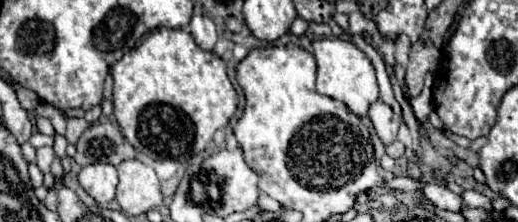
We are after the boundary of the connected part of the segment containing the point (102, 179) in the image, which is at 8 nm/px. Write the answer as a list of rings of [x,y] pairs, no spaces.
[[[93,163],[79,171],[79,185],[99,203],[105,205],[115,197],[117,171],[109,163]]]

